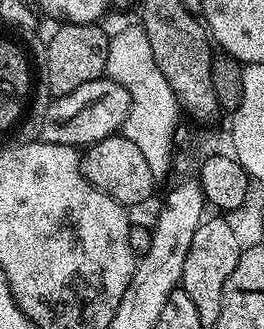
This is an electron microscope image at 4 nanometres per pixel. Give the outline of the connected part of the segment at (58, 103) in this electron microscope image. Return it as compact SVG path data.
M108 77L87 81L87 85L79 85L79 89L50 98L48 101L50 103L41 115L40 142L71 145L78 149L84 149L90 143L98 143L118 134L124 128L133 104L131 93Z

